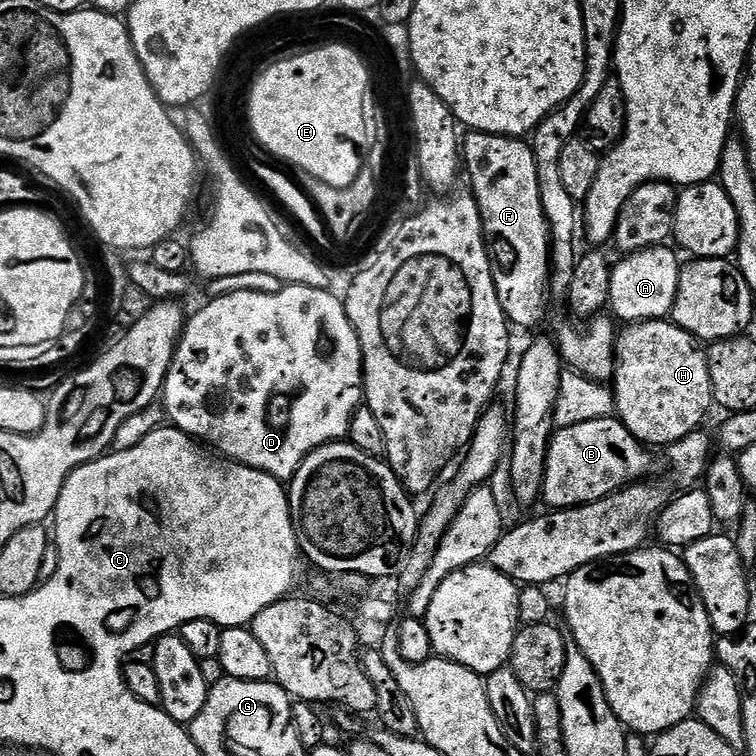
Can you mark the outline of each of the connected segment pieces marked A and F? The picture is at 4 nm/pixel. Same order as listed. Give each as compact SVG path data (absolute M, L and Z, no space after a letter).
M668 246L643 248L641 252L630 252L621 255L619 259L620 261L612 264L610 274L608 308L611 315L617 321L624 320L625 325L641 324L647 320L669 319L674 298L678 294L682 260L679 260Z
M469 131L462 140L462 168L470 185L472 197L484 223L484 239L488 242L488 254L492 258L492 277L502 302L502 310L509 325L520 328L536 328L544 320L544 311L550 301L550 253L552 233L548 231L548 219L542 210L542 194L538 190L538 166L534 162L532 145L527 139L515 136L495 136L485 132Z

